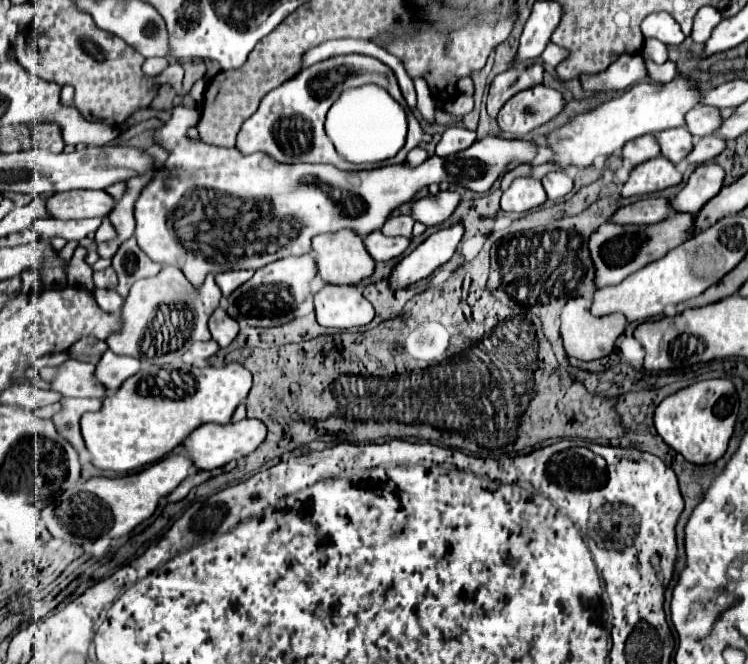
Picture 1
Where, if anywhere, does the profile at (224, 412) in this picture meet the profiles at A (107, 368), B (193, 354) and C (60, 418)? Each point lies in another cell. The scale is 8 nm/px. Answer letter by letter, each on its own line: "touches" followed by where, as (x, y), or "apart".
A: touches (124, 380)
B: touches (189, 363)
C: touches (80, 422)

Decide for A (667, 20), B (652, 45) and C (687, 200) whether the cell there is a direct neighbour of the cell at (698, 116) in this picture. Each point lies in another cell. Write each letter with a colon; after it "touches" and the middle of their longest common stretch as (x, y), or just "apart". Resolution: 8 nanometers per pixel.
A: apart
B: apart
C: apart

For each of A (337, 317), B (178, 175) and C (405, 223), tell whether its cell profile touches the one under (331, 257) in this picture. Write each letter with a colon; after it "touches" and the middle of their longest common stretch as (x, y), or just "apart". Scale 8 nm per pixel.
A: touches (342, 284)
B: touches (335, 232)
C: apart

